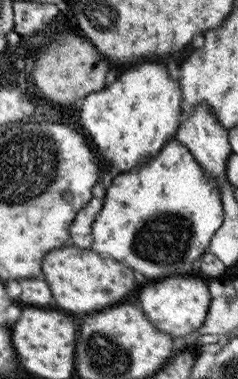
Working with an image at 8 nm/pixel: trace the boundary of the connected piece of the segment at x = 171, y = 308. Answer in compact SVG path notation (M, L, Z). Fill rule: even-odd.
M199 274L168 275L154 280L140 288L134 302L139 305L146 318L162 333L168 333L171 339L186 337L194 332L205 319L210 302L206 279Z

